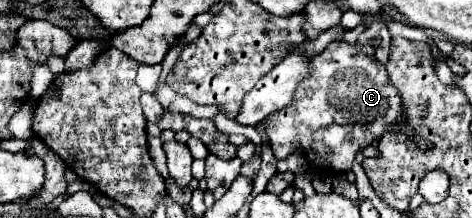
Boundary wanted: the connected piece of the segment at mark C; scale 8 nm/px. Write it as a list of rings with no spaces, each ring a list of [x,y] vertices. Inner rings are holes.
[[[379,36],[366,42],[332,42],[322,54],[312,56],[310,78],[304,80],[292,106],[274,112],[264,120],[266,136],[278,160],[300,148],[316,172],[346,172],[364,140],[378,138],[400,120],[400,100],[388,81],[384,65],[374,56]]]

